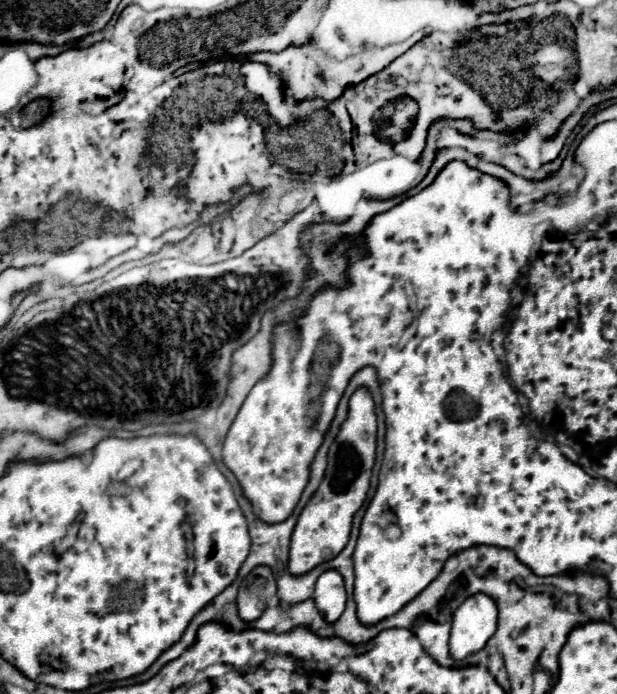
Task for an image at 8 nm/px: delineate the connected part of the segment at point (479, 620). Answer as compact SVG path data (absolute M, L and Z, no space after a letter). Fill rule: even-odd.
M474 594L464 600L454 612L450 634L450 656L464 660L466 656L482 650L496 632L496 604L486 594Z

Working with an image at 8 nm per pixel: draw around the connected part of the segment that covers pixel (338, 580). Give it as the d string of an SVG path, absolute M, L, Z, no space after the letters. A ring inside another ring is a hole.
M326 570L314 590L314 602L318 612L324 616L328 624L334 624L344 608L346 608L346 592L344 592L344 580L336 570Z

